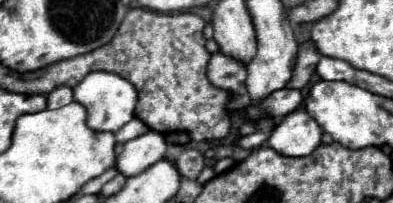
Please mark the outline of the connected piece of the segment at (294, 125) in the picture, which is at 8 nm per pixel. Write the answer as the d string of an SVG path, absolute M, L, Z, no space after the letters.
M304 111L288 113L272 131L268 145L288 157L306 157L322 143L320 125Z

